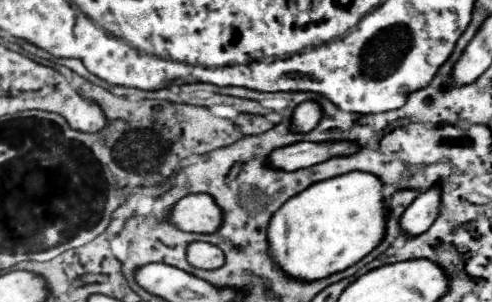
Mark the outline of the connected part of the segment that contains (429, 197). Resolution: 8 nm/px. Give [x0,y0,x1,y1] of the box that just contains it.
[399,187,439,239]

